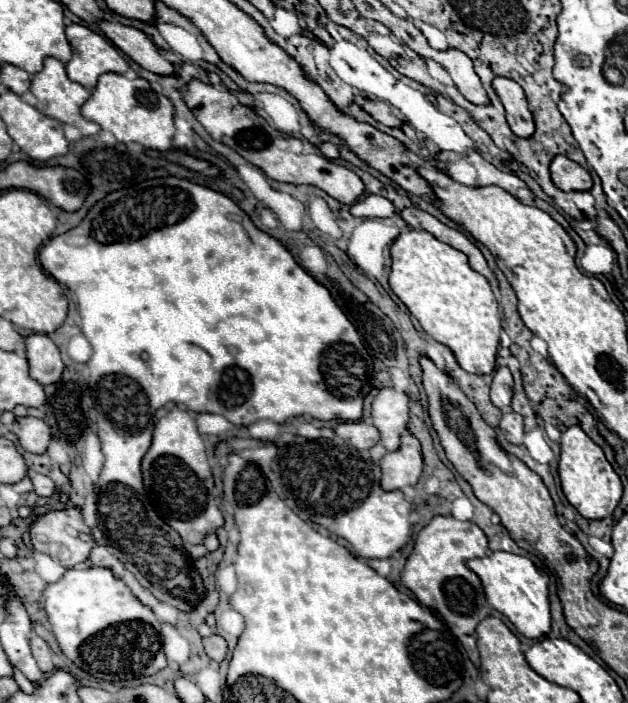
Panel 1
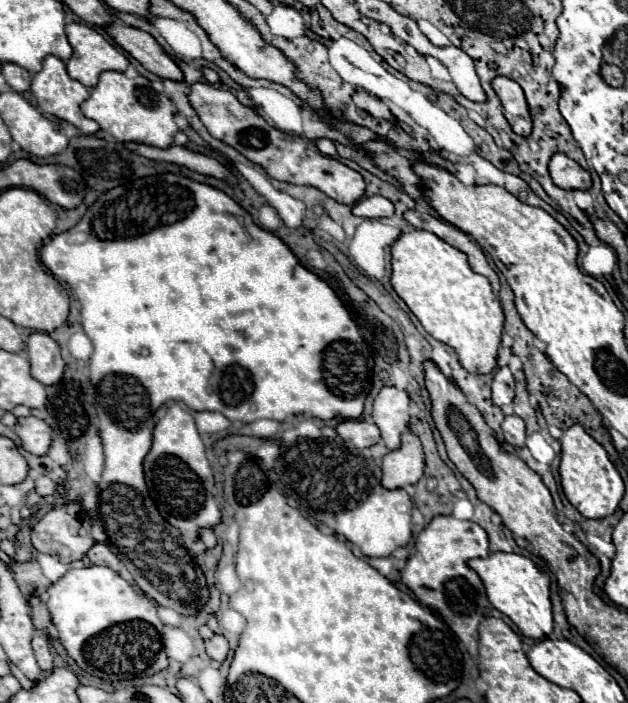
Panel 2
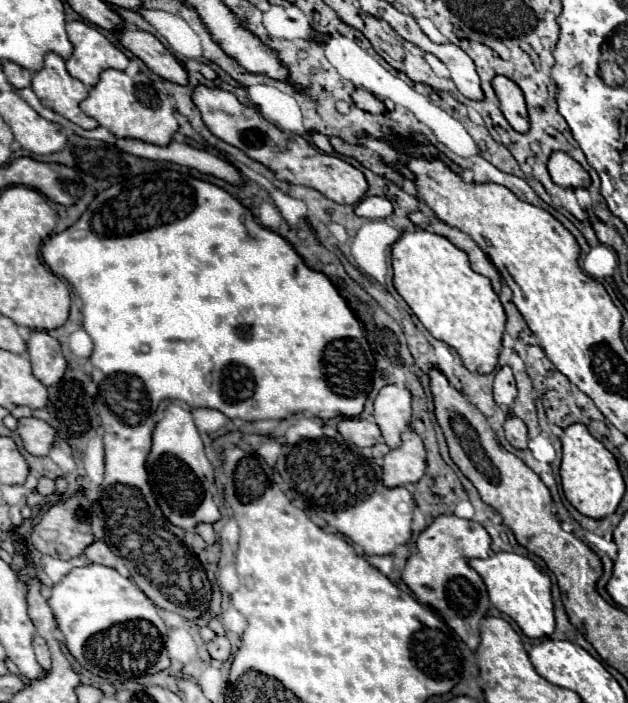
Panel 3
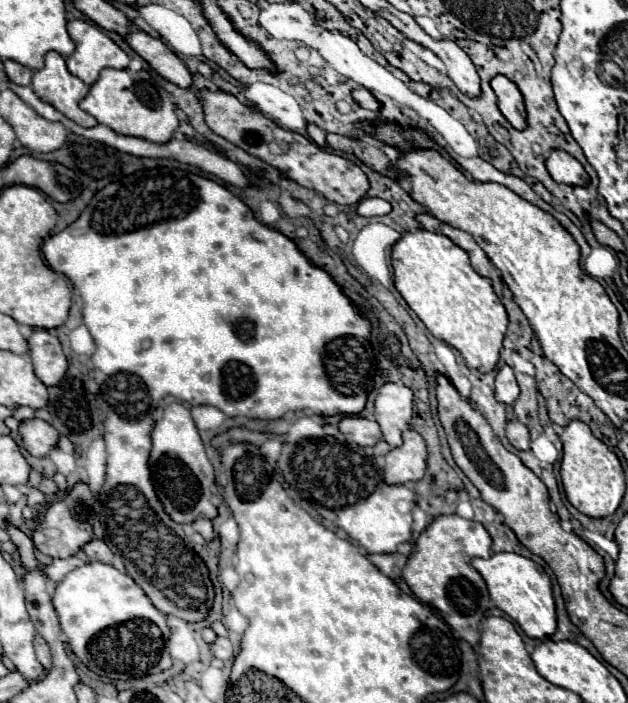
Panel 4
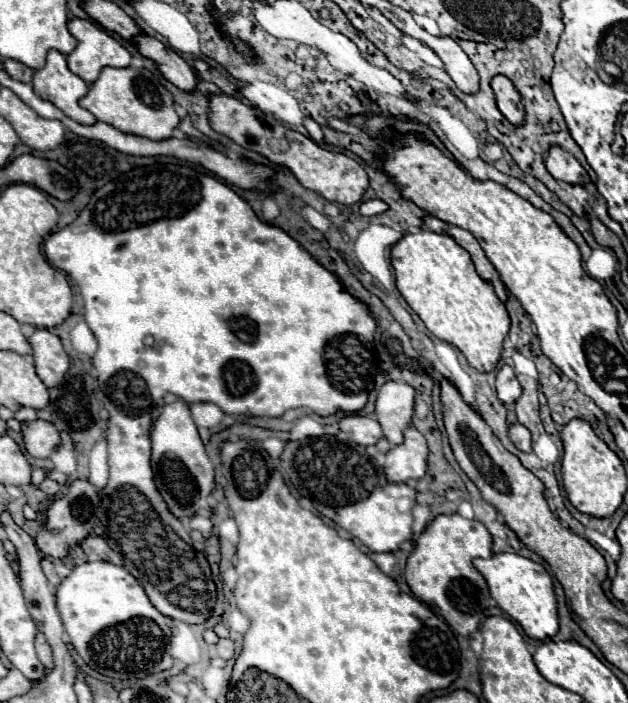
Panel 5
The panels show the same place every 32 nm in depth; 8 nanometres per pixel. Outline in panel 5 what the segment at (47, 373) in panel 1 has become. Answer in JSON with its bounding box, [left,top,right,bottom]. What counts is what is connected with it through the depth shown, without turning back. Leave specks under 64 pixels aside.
[28,328,70,388]

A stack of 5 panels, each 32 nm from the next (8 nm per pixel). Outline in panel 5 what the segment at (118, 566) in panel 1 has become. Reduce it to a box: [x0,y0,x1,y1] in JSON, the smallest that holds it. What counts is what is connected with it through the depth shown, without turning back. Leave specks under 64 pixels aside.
[82,534,108,560]

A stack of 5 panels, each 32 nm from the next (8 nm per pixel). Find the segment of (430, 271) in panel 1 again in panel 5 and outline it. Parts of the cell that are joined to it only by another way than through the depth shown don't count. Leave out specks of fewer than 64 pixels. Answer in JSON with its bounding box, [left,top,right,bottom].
[392,230,510,372]

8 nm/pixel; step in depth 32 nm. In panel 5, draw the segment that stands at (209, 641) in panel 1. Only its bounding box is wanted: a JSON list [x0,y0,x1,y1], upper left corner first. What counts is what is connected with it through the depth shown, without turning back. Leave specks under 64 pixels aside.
[216,638,234,660]

